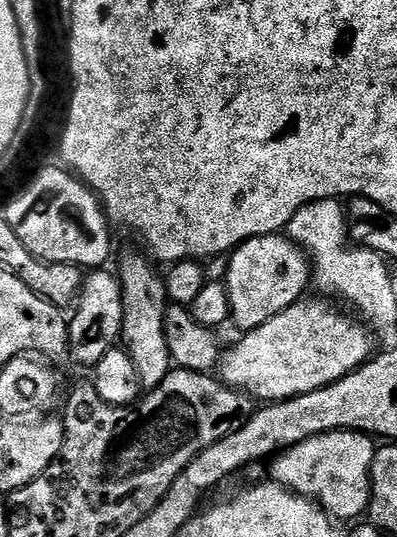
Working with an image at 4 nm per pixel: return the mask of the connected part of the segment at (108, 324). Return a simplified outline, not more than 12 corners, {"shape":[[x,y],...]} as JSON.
{"shape":[[91,271],[70,314],[70,356],[94,367],[123,335],[123,289]]}

